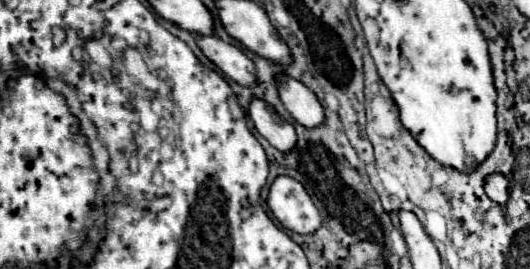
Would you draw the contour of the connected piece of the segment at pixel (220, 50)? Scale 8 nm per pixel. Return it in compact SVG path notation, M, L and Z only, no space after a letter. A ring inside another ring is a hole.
M196 35L196 43L200 51L228 77L232 77L240 85L256 85L256 69L254 63L232 43L222 41L216 35Z

